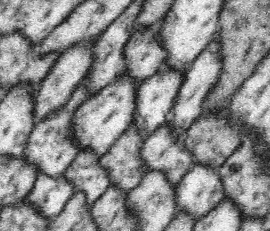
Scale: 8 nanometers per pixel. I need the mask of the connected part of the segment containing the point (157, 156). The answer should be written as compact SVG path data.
M170 117L164 125L154 129L144 143L142 155L148 169L162 169L170 181L180 183L184 173L194 165L194 153L184 143L184 137L176 133Z

